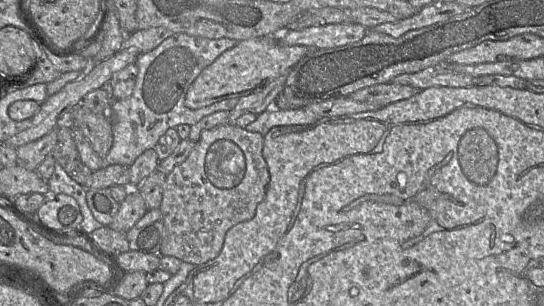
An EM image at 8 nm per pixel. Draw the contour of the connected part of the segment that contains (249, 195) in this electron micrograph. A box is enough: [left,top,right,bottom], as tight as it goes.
[160,123,270,266]

